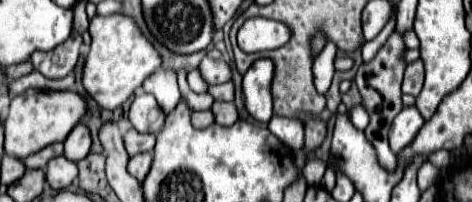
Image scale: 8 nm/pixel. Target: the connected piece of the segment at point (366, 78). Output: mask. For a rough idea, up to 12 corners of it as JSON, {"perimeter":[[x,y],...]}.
{"perimeter":[[398,33],[354,81],[370,115],[366,139],[396,171],[388,129],[402,111],[408,67]]}

